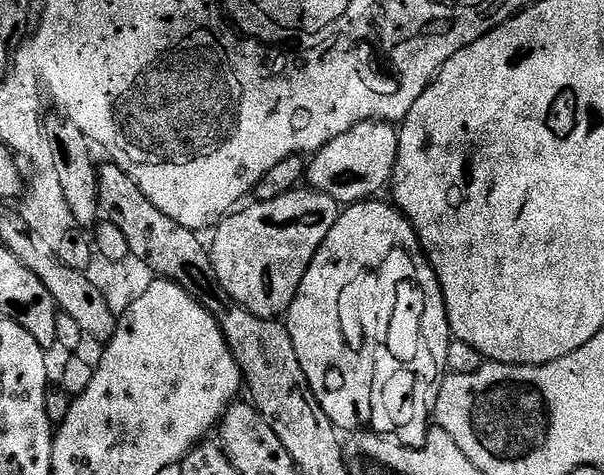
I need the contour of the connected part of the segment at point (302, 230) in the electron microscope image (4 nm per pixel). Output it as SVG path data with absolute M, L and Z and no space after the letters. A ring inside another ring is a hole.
M295 188L284 196L276 196L276 200L264 200L263 202L254 200L251 201L251 203L251 206L243 205L241 208L235 209L233 212L225 215L225 217L213 227L212 235L214 234L214 239L208 242L208 253L210 255L210 263L214 269L214 274L218 278L218 283L221 284L223 290L228 292L228 296L233 302L238 303L242 309L246 310L249 314L255 314L258 318L274 320L279 316L285 315L286 309L292 304L292 300L300 288L300 280L304 280L304 272L308 272L308 264L312 264L312 260L316 256L320 244L324 244L328 232L332 232L332 224L336 224L340 213L340 203L332 196L322 194L318 190L311 190L309 188Z

